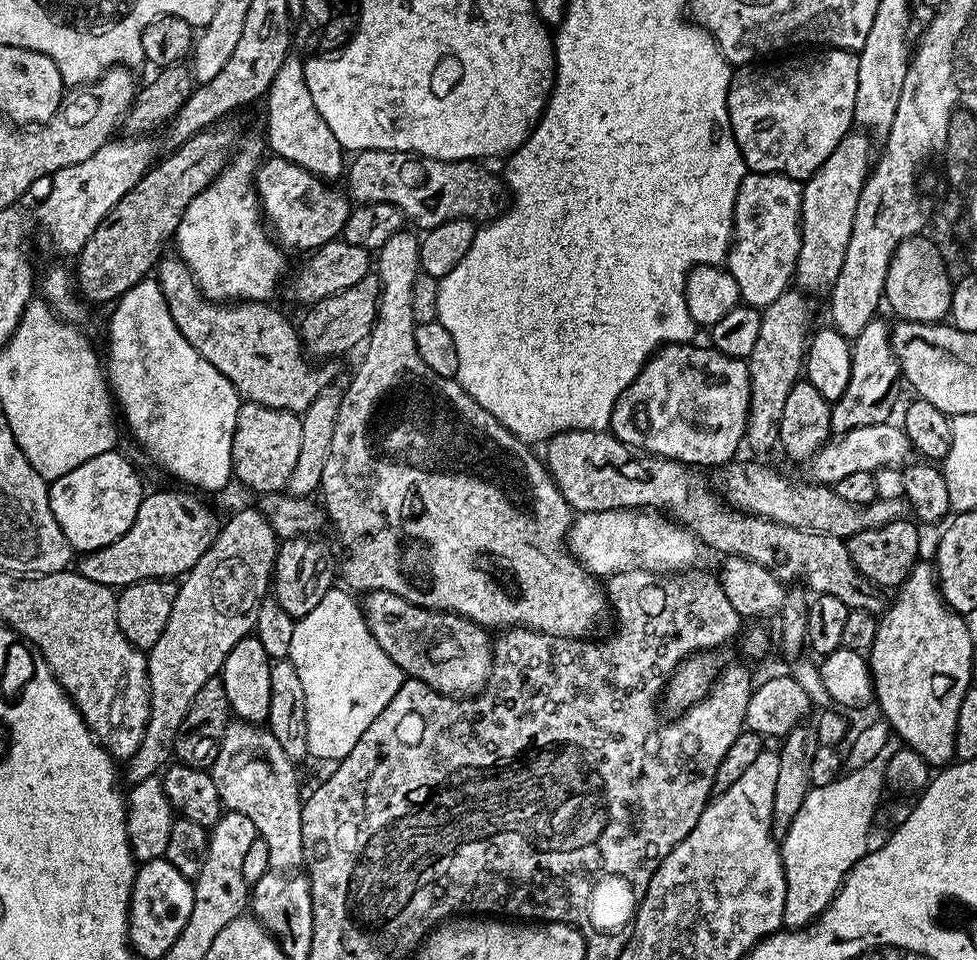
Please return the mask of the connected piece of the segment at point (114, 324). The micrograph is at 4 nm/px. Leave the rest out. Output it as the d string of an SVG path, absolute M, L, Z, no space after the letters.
M145 278L130 286L130 290L115 301L112 310L108 320L106 379L122 420L124 415L137 442L178 479L208 492L226 487L228 479L234 476L232 443L242 403L240 395L226 377L218 374L218 370L214 370L214 366L210 366L210 362L206 362L206 358L182 338L182 330L178 330L174 318L170 318L170 306L162 294L159 279Z

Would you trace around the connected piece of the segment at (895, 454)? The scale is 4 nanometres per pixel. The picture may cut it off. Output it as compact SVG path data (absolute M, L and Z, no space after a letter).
M885 422L858 426L849 432L839 433L835 438L829 439L824 447L819 448L810 461L811 479L818 484L834 486L842 478L846 478L846 474L873 473L879 468L903 465L909 459L908 452L912 451L912 444L899 423Z

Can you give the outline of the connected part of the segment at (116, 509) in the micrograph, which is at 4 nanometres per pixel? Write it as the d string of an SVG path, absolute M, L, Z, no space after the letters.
M120 450L98 454L98 458L82 462L82 466L70 470L70 474L51 481L48 489L50 510L54 510L54 518L58 526L62 526L68 545L80 554L110 546L110 542L122 538L122 534L130 530L145 495L146 488L140 485L135 466Z

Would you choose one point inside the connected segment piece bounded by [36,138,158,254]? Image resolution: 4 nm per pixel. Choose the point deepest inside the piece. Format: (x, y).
(80, 196)

